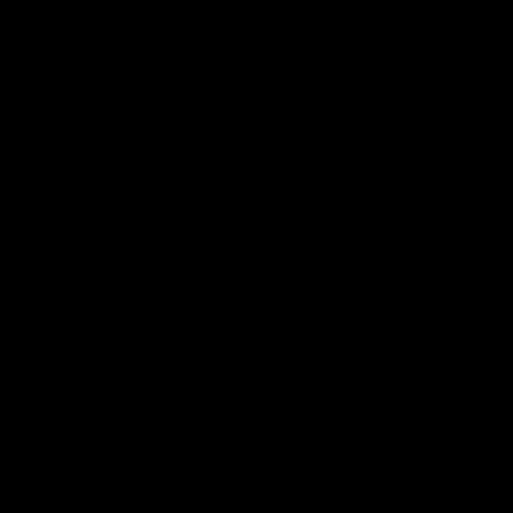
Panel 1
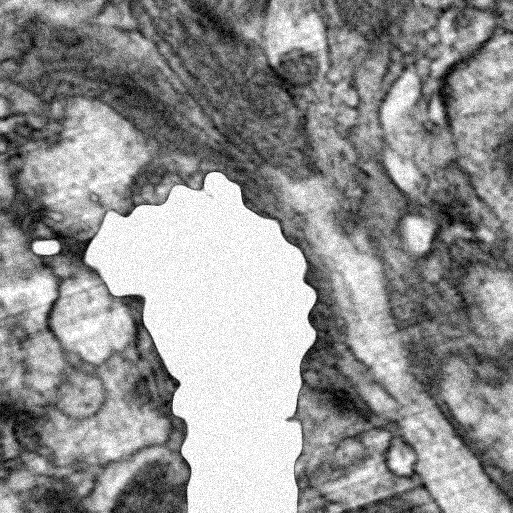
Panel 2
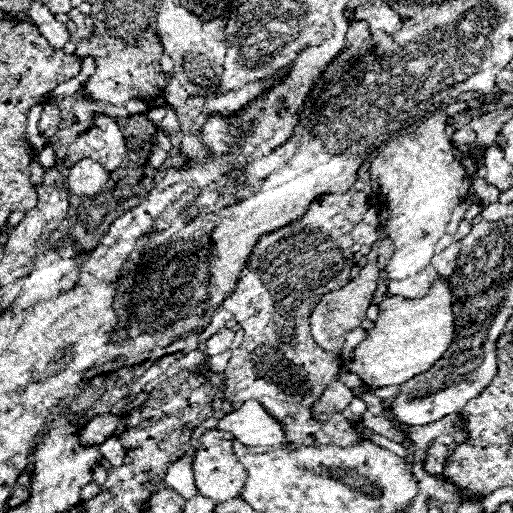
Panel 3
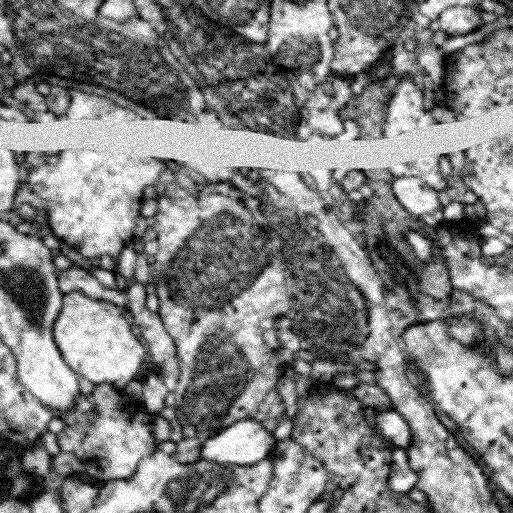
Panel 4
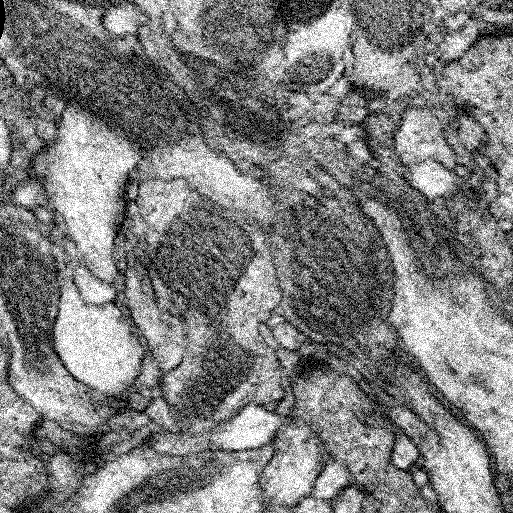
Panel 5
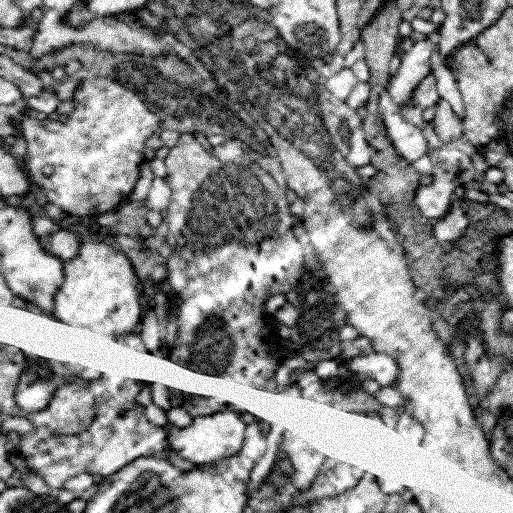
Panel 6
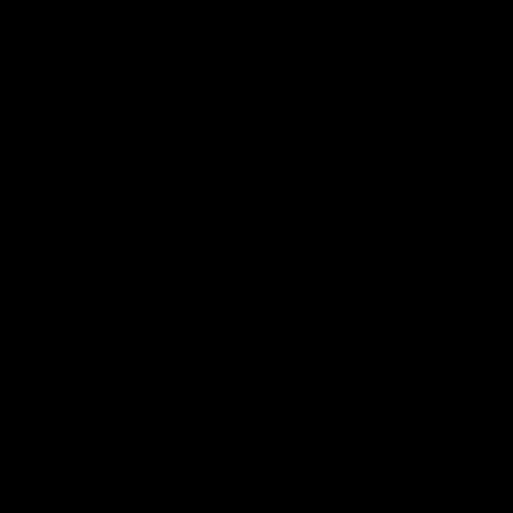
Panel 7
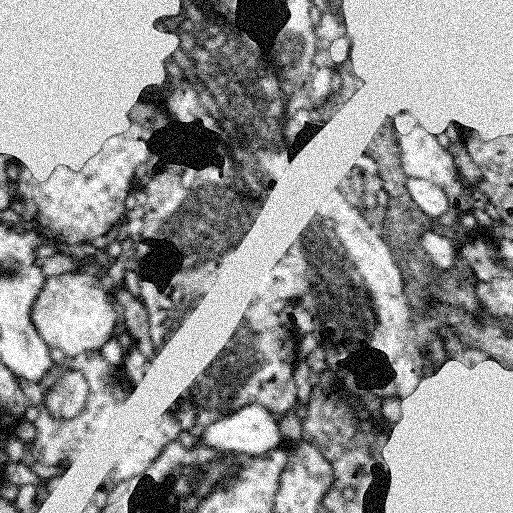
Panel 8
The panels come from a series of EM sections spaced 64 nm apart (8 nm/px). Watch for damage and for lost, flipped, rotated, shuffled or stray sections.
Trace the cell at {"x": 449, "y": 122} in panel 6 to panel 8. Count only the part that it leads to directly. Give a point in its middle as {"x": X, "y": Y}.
{"x": 465, "y": 167}

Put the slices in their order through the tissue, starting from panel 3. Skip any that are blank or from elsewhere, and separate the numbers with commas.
3, 5, 4, 8, 2, 6

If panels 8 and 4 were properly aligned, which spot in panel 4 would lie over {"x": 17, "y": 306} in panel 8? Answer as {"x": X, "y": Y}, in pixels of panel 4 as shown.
{"x": 37, "y": 326}

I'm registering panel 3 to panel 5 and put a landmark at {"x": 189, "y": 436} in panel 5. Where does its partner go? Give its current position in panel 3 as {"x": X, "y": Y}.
{"x": 311, "y": 424}

